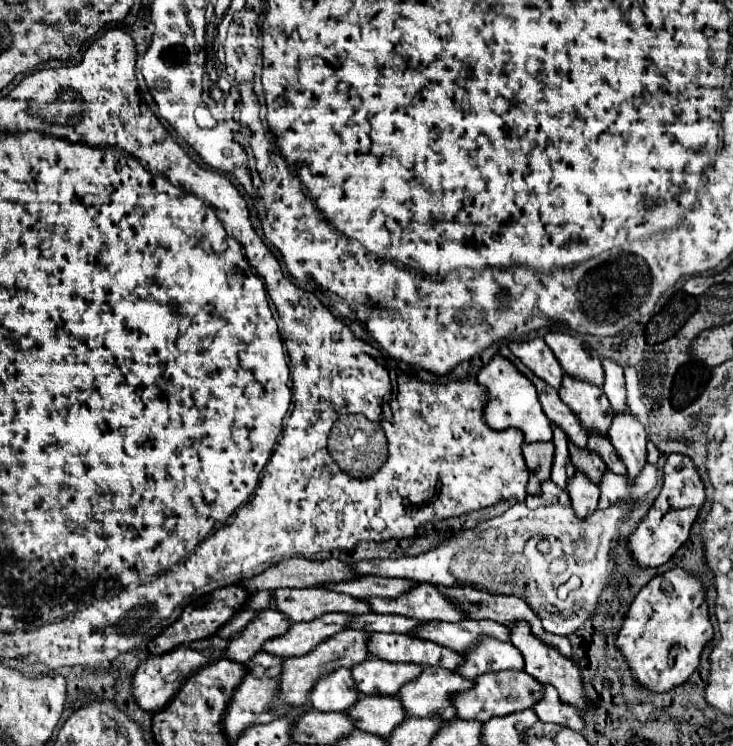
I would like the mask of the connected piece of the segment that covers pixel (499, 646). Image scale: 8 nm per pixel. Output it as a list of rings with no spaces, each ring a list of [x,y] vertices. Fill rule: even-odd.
[[[483,639],[475,647],[475,651],[465,655],[465,663],[457,671],[467,679],[475,679],[481,673],[505,671],[505,669],[521,671],[523,669],[521,653],[511,643]]]

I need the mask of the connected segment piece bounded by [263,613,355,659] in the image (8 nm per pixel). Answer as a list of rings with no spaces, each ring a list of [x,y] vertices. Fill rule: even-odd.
[[[327,613],[315,621],[293,623],[289,631],[281,637],[275,637],[263,645],[263,651],[273,653],[277,657],[297,657],[315,649],[321,641],[331,635],[347,629],[347,621],[351,621],[351,613]]]

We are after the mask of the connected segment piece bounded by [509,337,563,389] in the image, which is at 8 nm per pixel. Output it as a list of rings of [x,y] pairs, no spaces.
[[[537,337],[531,341],[523,341],[523,343],[515,341],[515,343],[509,343],[509,349],[537,377],[547,381],[553,389],[559,389],[559,385],[563,381],[563,369],[559,365],[559,361],[555,361],[555,355],[551,353],[551,349],[547,349],[547,343],[543,339]]]

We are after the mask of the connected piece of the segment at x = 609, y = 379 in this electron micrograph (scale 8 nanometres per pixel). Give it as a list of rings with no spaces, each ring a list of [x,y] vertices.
[[[603,359],[603,371],[605,371],[605,385],[603,391],[613,407],[613,411],[619,415],[627,409],[627,395],[625,395],[625,379],[623,379],[623,367],[617,365],[611,359]]]

